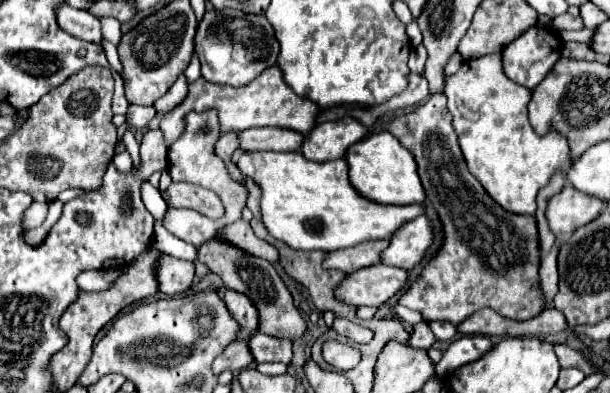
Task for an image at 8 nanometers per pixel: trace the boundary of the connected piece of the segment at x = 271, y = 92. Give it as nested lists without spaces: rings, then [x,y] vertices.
[[[277,66],[267,68],[261,76],[257,76],[253,82],[249,82],[247,86],[241,86],[241,88],[217,86],[217,84],[211,84],[211,82],[199,78],[197,82],[189,84],[189,92],[187,92],[187,98],[183,100],[183,104],[179,104],[175,110],[165,114],[161,120],[163,138],[165,138],[167,148],[181,136],[181,132],[185,132],[185,116],[189,112],[203,112],[207,108],[217,110],[219,124],[221,124],[221,136],[227,134],[227,130],[241,132],[241,130],[247,130],[253,126],[281,126],[281,128],[291,128],[301,134],[307,134],[315,126],[315,116],[319,112],[319,106],[315,102],[291,92],[291,88],[283,82],[283,74]]]

